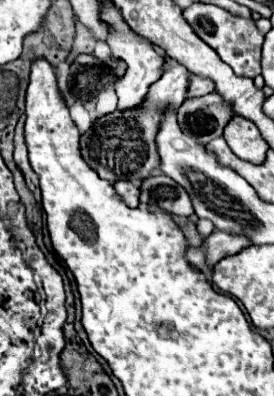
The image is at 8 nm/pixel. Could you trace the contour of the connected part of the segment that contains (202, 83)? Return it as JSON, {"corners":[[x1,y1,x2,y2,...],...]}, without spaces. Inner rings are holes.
{"corners":[[190,74,190,82,188,82,188,96,202,96,202,94,210,94,214,90,214,84,208,78,200,78,196,74]]}

